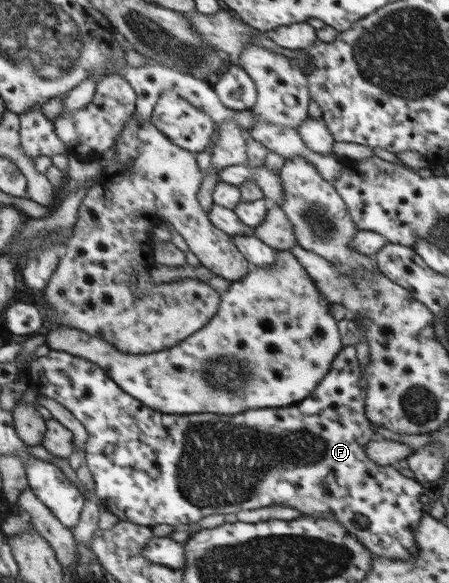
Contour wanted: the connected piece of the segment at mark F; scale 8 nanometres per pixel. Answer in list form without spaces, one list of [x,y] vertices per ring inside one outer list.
[[[355,345],[343,347],[331,363],[329,372],[322,378],[322,381],[318,382],[316,389],[306,399],[290,406],[280,407],[280,409],[256,409],[256,411],[238,413],[234,417],[224,417],[224,415],[214,415],[214,413],[198,413],[198,415],[182,415],[182,417],[156,413],[154,409],[146,407],[142,402],[122,391],[122,388],[108,377],[107,370],[102,369],[92,361],[64,351],[50,350],[46,357],[38,357],[36,361],[32,361],[25,373],[28,375],[30,388],[35,389],[39,395],[58,401],[86,428],[88,438],[85,443],[84,463],[92,473],[94,492],[108,511],[112,511],[114,515],[117,515],[119,520],[131,521],[151,529],[160,524],[182,527],[184,524],[196,523],[203,517],[216,513],[228,515],[228,513],[238,513],[239,511],[248,511],[248,509],[268,507],[268,505],[286,505],[286,507],[298,509],[300,513],[316,517],[316,519],[318,517],[336,519],[342,527],[346,527],[346,531],[350,535],[354,535],[366,549],[377,556],[407,561],[413,559],[415,553],[417,553],[414,530],[418,528],[420,520],[424,516],[424,504],[418,498],[424,493],[425,489],[414,478],[402,475],[396,469],[396,465],[378,465],[364,453],[366,444],[372,439],[377,439],[377,436],[376,427],[365,415],[365,394],[360,385],[362,373]]]

